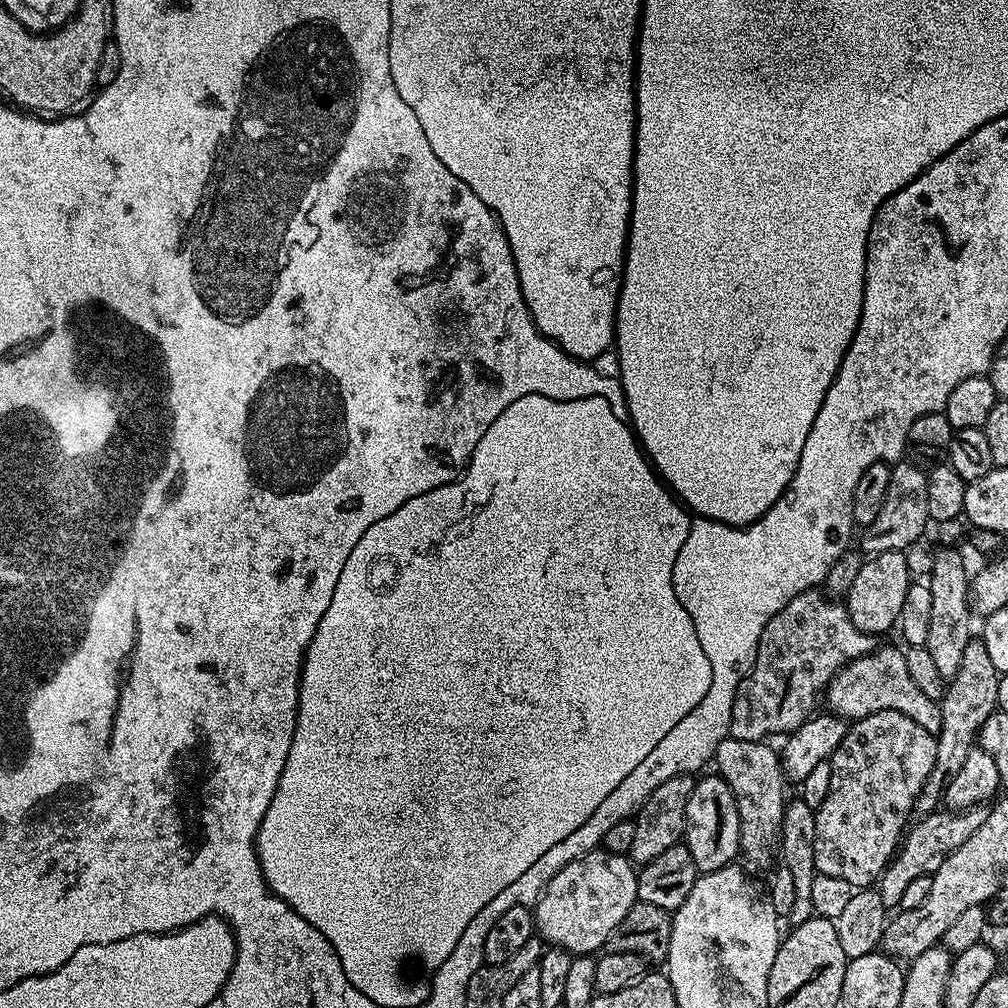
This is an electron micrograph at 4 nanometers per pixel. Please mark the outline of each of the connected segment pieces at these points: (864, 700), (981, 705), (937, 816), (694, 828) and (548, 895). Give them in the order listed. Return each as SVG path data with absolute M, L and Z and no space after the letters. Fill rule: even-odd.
M878 648L873 654L855 661L850 671L852 676L846 677L844 681L841 679L831 689L832 700L836 703L835 711L841 716L857 721L875 712L894 710L906 714L911 720L921 719L920 708L927 706L928 696L916 685L915 678L908 673L908 660L898 649Z
M983 643L965 644L960 669L951 677L949 684L952 685L940 704L940 716L944 721L940 724L936 742L936 757L940 760L944 760L944 748L960 748L960 756L956 756L956 764L952 764L952 779L958 775L958 770L962 770L962 762L966 762L966 754L977 743L982 725L997 711L996 699L1000 682L1001 677L994 662L990 662L990 654Z
M943 810L944 812L932 812L925 820L920 820L907 829L902 843L899 845L895 856L888 862L887 868L884 869L879 877L878 899L885 906L899 905L900 899L906 893L906 886L915 879L923 876L932 876L946 862L946 858L958 846L962 846L973 834L974 820L971 815L957 814L952 810Z
M711 774L705 780L697 779L692 785L692 798L686 802L683 839L701 873L727 868L733 863L740 846L740 815L736 809L736 799L723 776Z
M607 850L585 852L579 859L557 867L534 905L534 920L553 945L569 954L603 949L612 931L636 905L637 869L627 855Z

